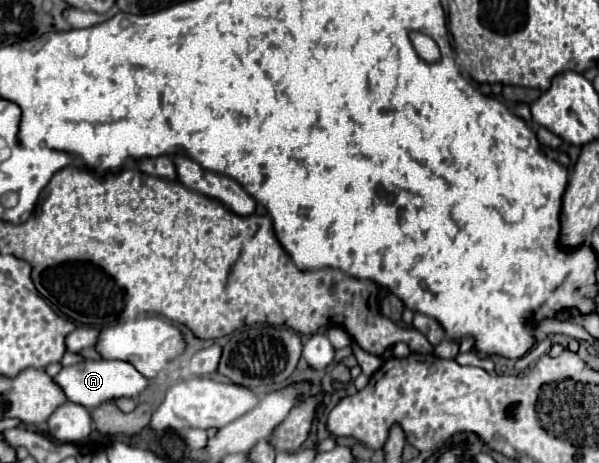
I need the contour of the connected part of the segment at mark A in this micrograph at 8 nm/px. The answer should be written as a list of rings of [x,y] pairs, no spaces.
[[[102,359],[82,361],[82,363],[76,363],[76,365],[64,367],[54,377],[54,381],[64,389],[68,401],[80,403],[88,409],[92,409],[92,407],[96,407],[104,401],[116,399],[116,397],[136,397],[148,385],[148,379],[142,377],[142,373],[138,373],[138,369],[134,369],[134,365],[130,365],[128,361],[102,361]]]

